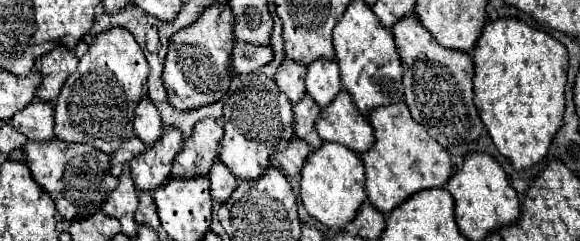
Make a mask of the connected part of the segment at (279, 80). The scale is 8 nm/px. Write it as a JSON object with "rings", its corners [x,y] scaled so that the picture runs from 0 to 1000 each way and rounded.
{"rings":[[[490,245],[483,261],[483,286],[472,320],[479,369],[503,419],[510,427],[514,411],[521,411],[528,394],[528,361],[524,361],[524,320],[528,320],[528,278],[517,261],[503,261],[503,245]]]}

